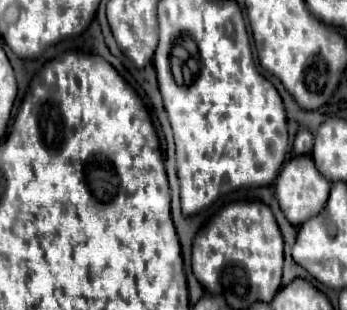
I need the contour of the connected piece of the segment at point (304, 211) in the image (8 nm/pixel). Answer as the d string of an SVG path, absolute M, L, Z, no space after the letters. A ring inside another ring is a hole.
M295 156L295 158L291 158L281 168L281 172L279 172L277 180L275 180L275 196L279 200L279 206L281 206L283 214L285 214L285 218L293 226L301 226L309 218L323 214L325 202L329 198L329 190L331 190L331 184L317 172L317 168L313 168L311 156Z

